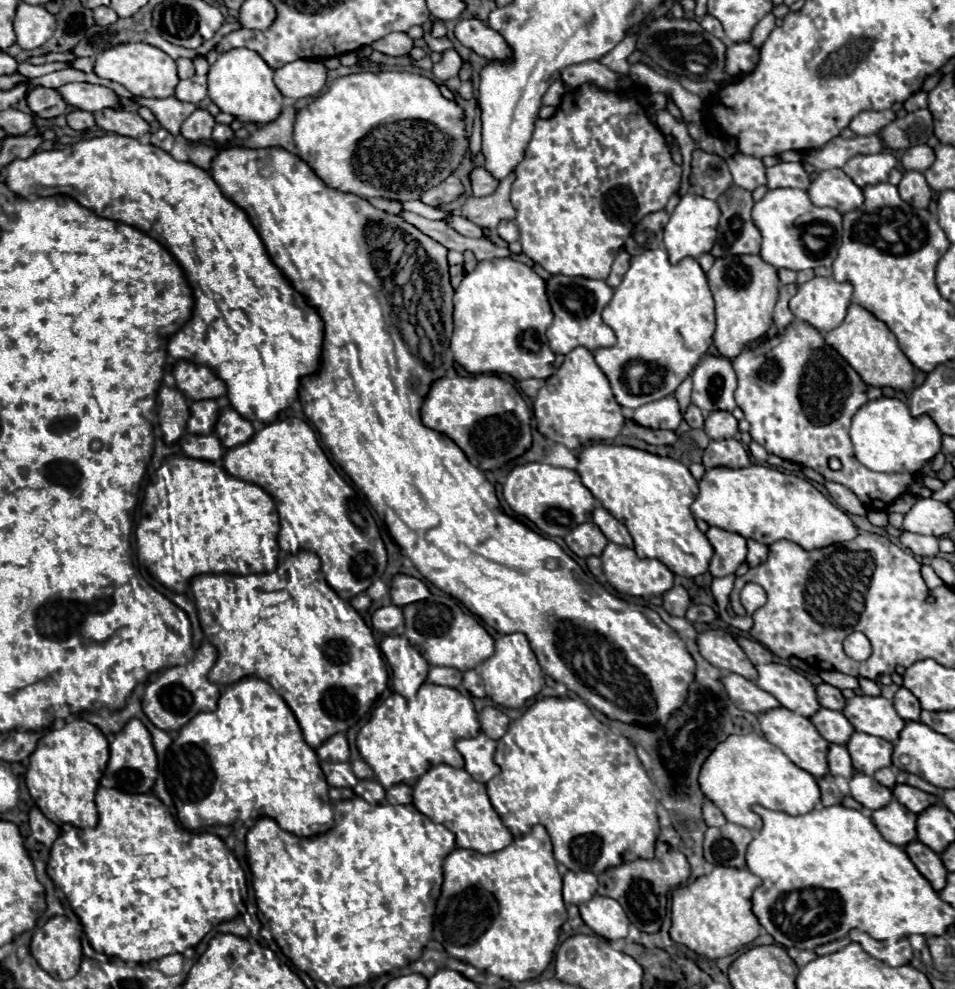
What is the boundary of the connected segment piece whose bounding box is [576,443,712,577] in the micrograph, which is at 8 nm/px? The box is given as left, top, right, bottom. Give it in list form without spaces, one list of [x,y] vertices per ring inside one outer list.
[[[592,443],[582,449],[578,457],[578,475],[582,477],[582,483],[592,491],[592,495],[620,521],[626,525],[626,529],[632,535],[634,551],[638,557],[648,555],[658,561],[662,561],[674,575],[680,577],[698,577],[708,571],[708,561],[712,559],[712,545],[706,539],[706,535],[696,527],[696,521],[690,513],[690,505],[694,503],[694,497],[698,497],[698,483],[684,467],[682,463],[670,459],[670,457],[658,457],[650,455],[646,451],[624,447],[624,445],[604,445],[604,443]]]

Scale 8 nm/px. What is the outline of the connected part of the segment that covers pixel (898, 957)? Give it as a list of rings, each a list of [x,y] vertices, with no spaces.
[[[852,929],[848,933],[848,937],[856,943],[862,945],[862,949],[872,955],[874,959],[880,959],[884,963],[888,963],[890,967],[900,967],[910,963],[912,959],[912,947],[908,943],[908,939],[900,939],[896,943],[886,943],[886,941],[876,941],[872,939],[868,933],[860,931],[860,929]]]

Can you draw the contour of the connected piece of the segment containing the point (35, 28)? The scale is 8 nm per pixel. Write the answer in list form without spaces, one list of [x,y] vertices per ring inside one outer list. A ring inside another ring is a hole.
[[[20,3],[14,17],[14,31],[22,49],[36,49],[44,45],[56,29],[56,17],[42,5]]]

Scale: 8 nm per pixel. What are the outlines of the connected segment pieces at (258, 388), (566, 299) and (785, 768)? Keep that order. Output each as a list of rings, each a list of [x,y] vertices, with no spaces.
[[[108,133],[68,145],[68,149],[62,151],[40,151],[28,159],[12,161],[8,165],[6,185],[22,197],[68,195],[104,219],[114,219],[152,235],[168,249],[186,271],[184,275],[194,295],[192,317],[170,337],[168,353],[214,369],[228,387],[230,405],[244,419],[272,423],[278,413],[296,399],[300,377],[318,369],[324,337],[322,319],[270,261],[248,215],[222,195],[220,187],[204,169],[174,161],[166,151],[154,145],[142,145],[138,139]]]
[[[552,275],[548,285],[548,299],[554,311],[554,321],[546,331],[550,341],[550,349],[560,355],[568,355],[576,347],[586,347],[590,351],[600,347],[612,347],[616,343],[616,335],[608,325],[604,325],[600,313],[604,305],[612,299],[612,289],[606,281],[586,279],[586,277],[568,277],[568,275]]]
[[[756,733],[732,735],[720,741],[708,755],[708,761],[704,761],[704,769],[700,769],[700,789],[722,811],[726,821],[752,831],[762,827],[762,819],[750,809],[756,803],[788,815],[804,815],[820,805],[816,779],[798,769],[778,747]]]

